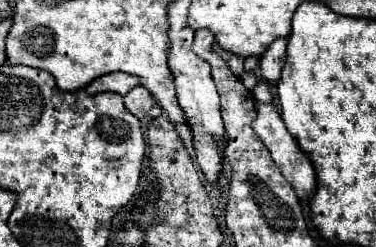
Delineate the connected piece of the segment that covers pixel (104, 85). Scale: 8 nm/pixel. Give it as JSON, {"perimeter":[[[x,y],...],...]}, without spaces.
{"perimeter":[[[107,73],[99,79],[95,79],[93,83],[87,85],[87,93],[101,93],[101,91],[113,91],[113,93],[119,93],[119,95],[127,95],[133,87],[141,85],[137,77],[133,75],[125,75],[125,73]]]}

